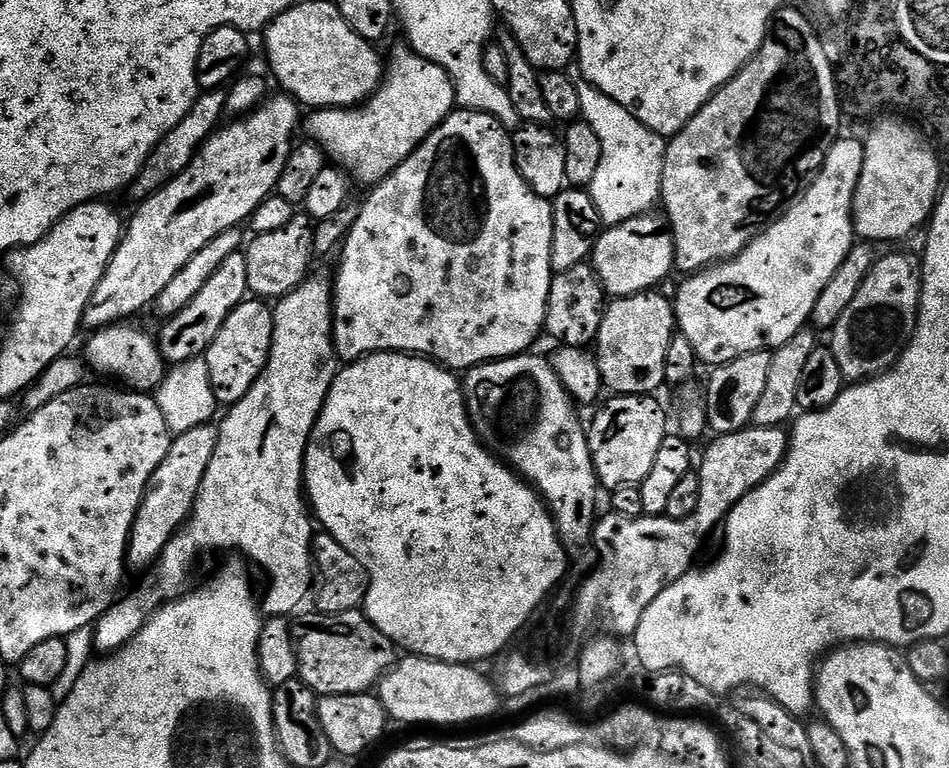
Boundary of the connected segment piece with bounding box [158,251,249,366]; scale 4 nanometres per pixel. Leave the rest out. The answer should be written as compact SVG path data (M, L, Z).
M239 251L230 254L218 270L214 270L214 275L210 277L210 282L198 290L198 298L186 306L176 316L167 317L163 321L164 329L158 332L158 343L160 346L160 357L165 365L171 366L190 362L203 357L208 351L210 342L218 338L218 330L222 330L222 322L230 318L230 314L236 309L241 302L249 295L248 283L246 282L246 258L244 252Z

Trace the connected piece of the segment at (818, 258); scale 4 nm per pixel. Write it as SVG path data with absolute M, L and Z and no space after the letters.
M837 139L826 154L826 162L820 173L807 188L804 195L784 213L778 222L768 225L768 229L754 237L732 260L723 264L713 264L702 272L689 275L680 284L674 295L676 326L679 335L690 342L694 354L701 365L719 366L746 354L775 350L782 347L794 334L805 331L812 319L814 302L822 294L826 282L838 274L838 266L854 247L852 227L852 195L856 192L858 178L862 174L864 161L863 139Z

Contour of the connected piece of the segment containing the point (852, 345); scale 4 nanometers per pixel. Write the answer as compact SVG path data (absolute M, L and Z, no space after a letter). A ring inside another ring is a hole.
M883 256L872 265L870 274L866 274L866 282L858 286L858 294L854 294L854 302L846 306L842 318L830 329L830 347L834 358L838 358L838 366L842 370L845 381L859 382L871 380L873 376L881 376L883 372L893 368L900 359L912 332L916 329L916 316L920 313L920 272L918 264L908 256Z

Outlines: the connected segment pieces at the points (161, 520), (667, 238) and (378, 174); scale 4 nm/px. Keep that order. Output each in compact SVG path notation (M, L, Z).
M210 423L173 435L170 450L166 450L162 466L154 470L134 518L126 557L127 567L131 571L133 568L139 574L147 573L159 560L162 550L191 516L192 507L198 498L198 486L202 486L202 478L206 474L206 466L210 466L210 458L214 458L214 446L218 446L219 433L219 427Z
M645 214L643 216L635 216L634 218L630 218L629 220L622 222L621 224L613 224L611 226L605 227L603 231L601 231L598 239L596 239L596 245L594 246L594 250L592 251L590 263L592 269L594 269L594 271L598 274L600 285L604 288L605 293L607 293L609 297L619 298L621 296L633 296L634 294L638 294L639 292L651 292L653 290L659 289L661 287L659 284L662 283L668 275L673 275L674 265L676 263L676 247L674 246L674 242L672 241L670 225L667 219L665 219L665 217L660 214Z
M401 46L401 48L396 48L393 50L392 57L387 57L386 67L384 70L384 79L380 87L377 88L376 92L369 98L369 100L365 100L363 104L355 108L321 108L313 111L311 115L309 115L312 117L310 117L308 120L308 132L313 136L309 137L315 141L320 151L324 153L325 157L327 157L327 159L331 161L335 167L347 172L349 177L351 177L355 183L357 180L357 182L360 184L375 186L379 184L380 181L387 178L388 175L390 175L390 173L392 173L392 171L398 167L398 165L400 165L402 162L406 162L406 158L410 158L410 154L414 151L414 149L416 149L419 144L421 144L421 142L425 140L425 138L428 137L429 134L432 133L433 130L437 128L437 126L439 126L439 124L442 123L446 117L452 115L456 107L456 91L452 85L452 80L446 74L446 70L442 70L442 66L438 66L434 62L430 62L426 58L422 58L419 56L419 54L412 51L411 48Z

